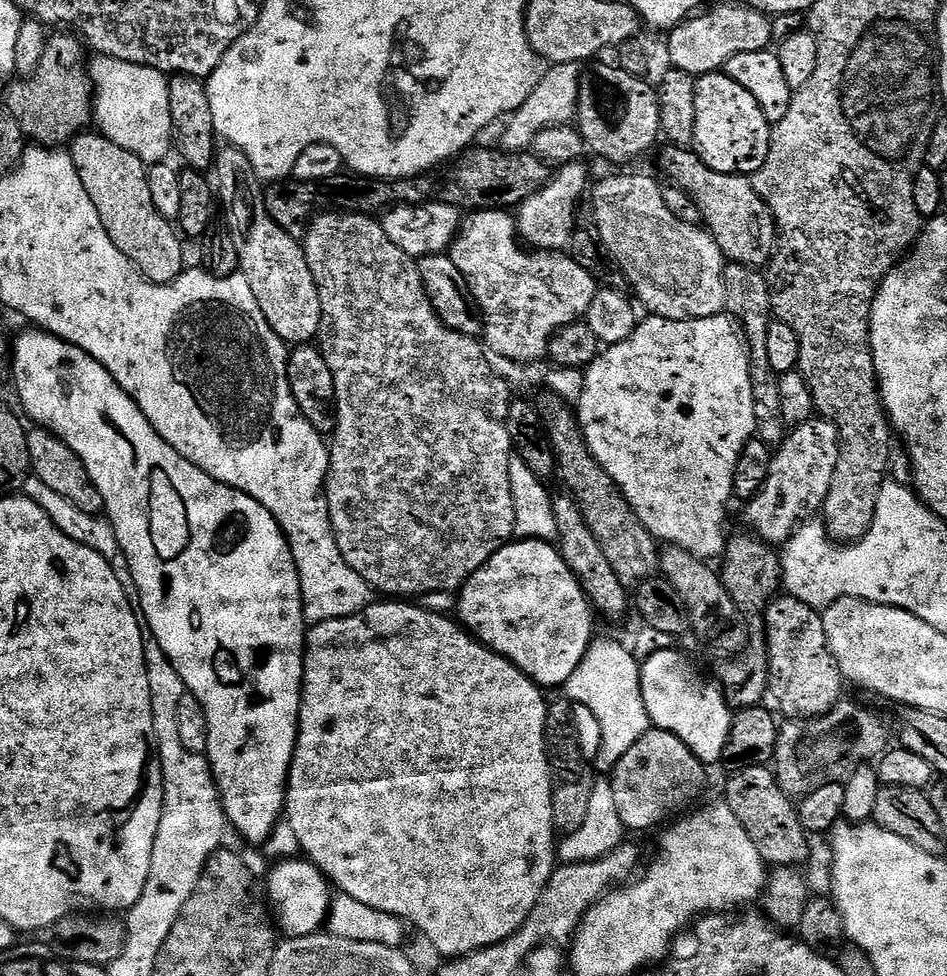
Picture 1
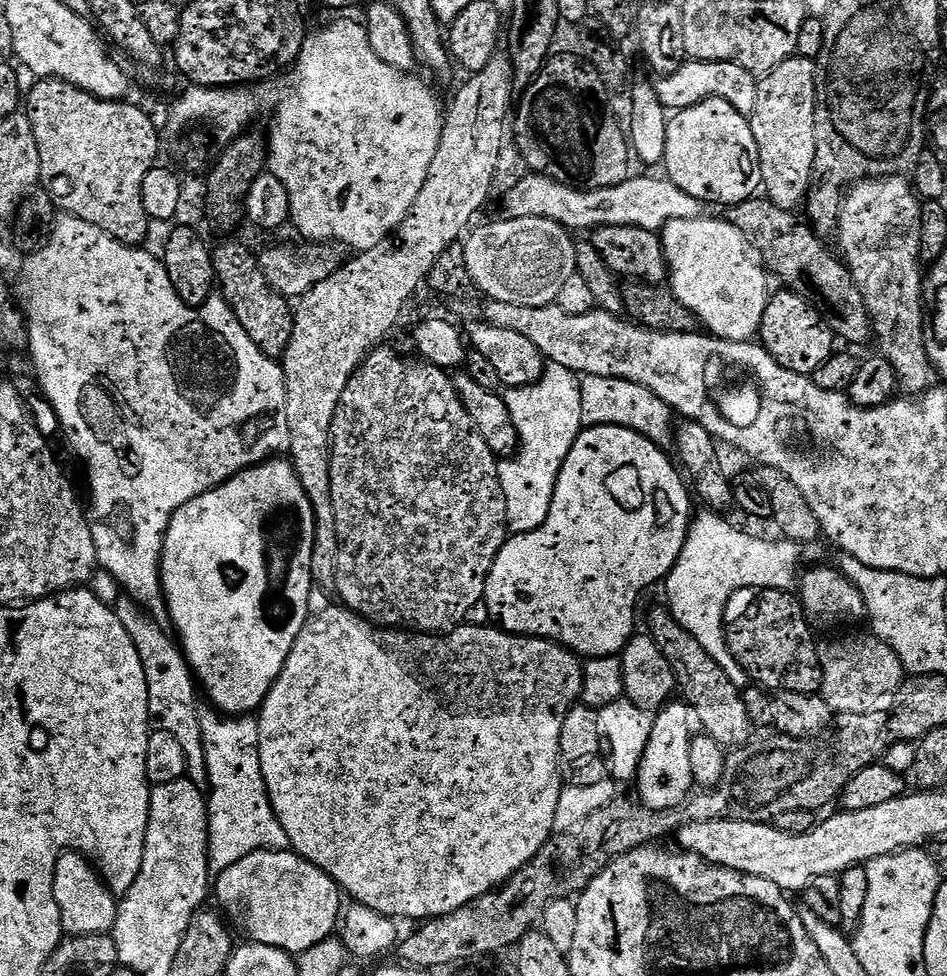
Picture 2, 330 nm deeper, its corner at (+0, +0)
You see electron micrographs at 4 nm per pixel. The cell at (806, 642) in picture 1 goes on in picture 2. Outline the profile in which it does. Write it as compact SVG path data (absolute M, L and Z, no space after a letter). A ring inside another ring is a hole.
M766 588L744 616L727 625L730 654L748 671L757 685L781 692L816 694L824 687L822 652L812 637L813 625L804 614L804 605L791 591Z

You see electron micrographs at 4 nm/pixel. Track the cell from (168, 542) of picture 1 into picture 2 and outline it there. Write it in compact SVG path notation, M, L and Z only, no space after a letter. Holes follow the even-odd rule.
M273 458L263 464L255 464L253 468L231 476L225 484L211 488L206 494L186 502L186 506L182 506L174 514L164 535L164 549L160 555L160 581L164 587L164 603L168 606L171 627L176 627L175 635L184 659L188 661L188 667L192 669L193 677L198 681L203 695L205 692L212 699L213 709L226 716L246 716L255 713L263 704L266 694L270 694L278 674L282 674L282 666L290 650L294 650L298 634L302 634L302 626L310 615L308 603L314 587L310 558L313 554L314 506L310 506L310 498L306 498L306 490L302 490L302 482L297 478L292 461L288 458Z

